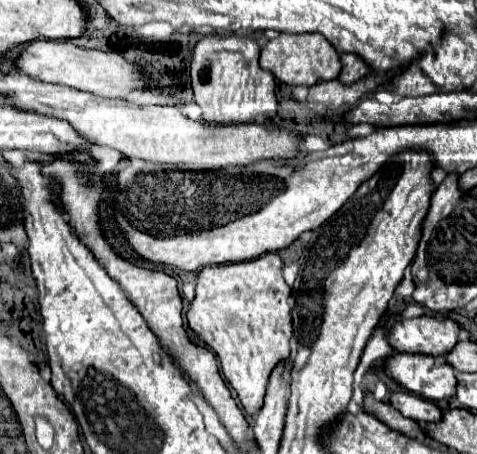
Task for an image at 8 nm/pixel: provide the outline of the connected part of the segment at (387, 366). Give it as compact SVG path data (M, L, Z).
M392 354L384 362L384 370L396 384L426 400L442 400L454 394L454 370L442 358Z

